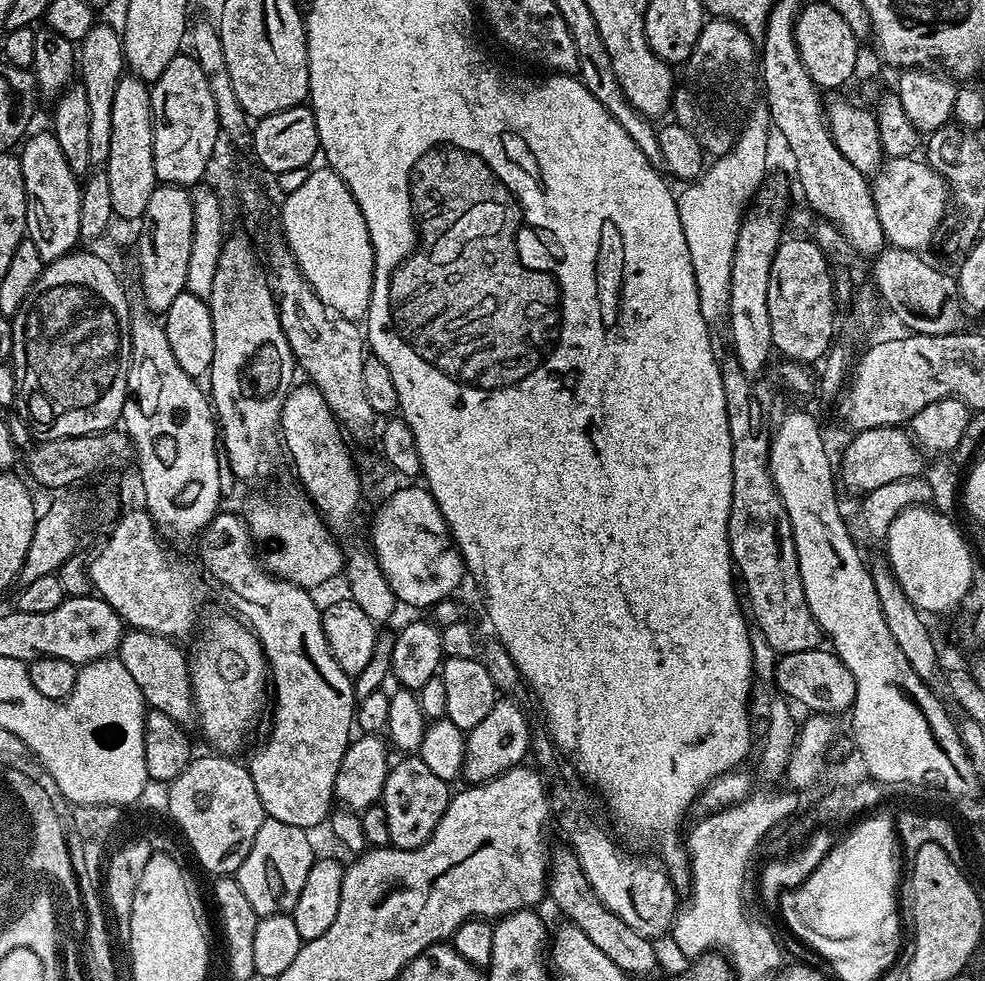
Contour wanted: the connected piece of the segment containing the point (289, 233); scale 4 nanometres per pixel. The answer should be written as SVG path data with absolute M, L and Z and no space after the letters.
M327 166L309 171L306 182L298 186L298 190L287 193L283 197L284 205L280 208L280 224L284 241L294 254L302 274L310 282L312 289L326 302L326 306L342 314L347 320L356 322L367 313L368 303L372 297L372 275L374 274L374 254L370 234L366 230L366 218L362 218L362 210L358 202L354 202L348 184L338 178L338 174Z

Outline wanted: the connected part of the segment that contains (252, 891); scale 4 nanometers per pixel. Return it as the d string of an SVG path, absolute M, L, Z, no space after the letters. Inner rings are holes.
M266 818L262 826L258 826L254 846L250 846L250 854L246 854L234 879L242 886L242 894L246 894L250 906L254 906L257 917L288 914L298 902L298 894L302 894L302 885L306 883L306 874L310 874L313 859L303 828Z

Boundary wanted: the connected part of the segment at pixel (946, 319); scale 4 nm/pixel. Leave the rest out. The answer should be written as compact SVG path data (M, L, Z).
M885 247L874 259L875 291L907 331L921 336L937 336L963 331L966 310L960 301L957 279L924 260L917 252Z

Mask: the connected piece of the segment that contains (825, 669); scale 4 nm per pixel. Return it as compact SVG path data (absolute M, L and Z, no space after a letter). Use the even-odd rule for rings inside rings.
M826 648L808 651L795 651L794 654L781 655L777 659L774 684L783 697L793 703L800 703L814 714L835 716L851 709L856 700L857 684L850 670L841 663L836 654Z

